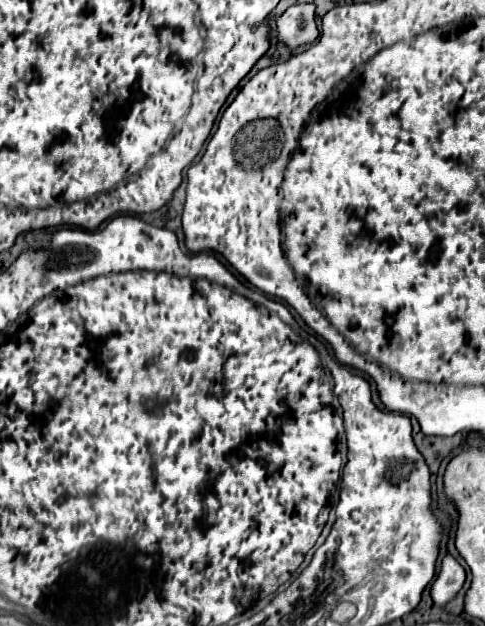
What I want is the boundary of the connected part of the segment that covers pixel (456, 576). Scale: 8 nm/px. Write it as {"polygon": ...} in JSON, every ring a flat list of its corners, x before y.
{"polygon":[[447,555,441,563,441,571,437,575,437,579,433,581,431,587,431,597,439,607,445,607,449,601,453,601,457,597,457,593,463,589,465,585,465,569,451,557]]}

